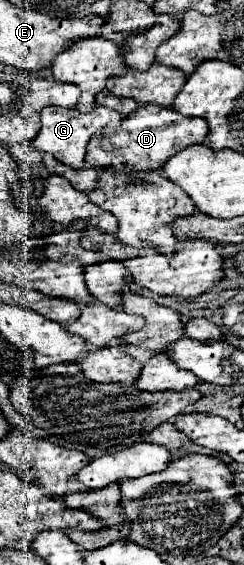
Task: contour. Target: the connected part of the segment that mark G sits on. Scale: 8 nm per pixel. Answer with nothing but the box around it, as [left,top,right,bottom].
[32,105,122,169]

